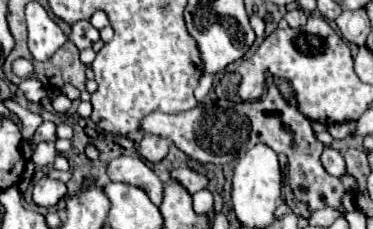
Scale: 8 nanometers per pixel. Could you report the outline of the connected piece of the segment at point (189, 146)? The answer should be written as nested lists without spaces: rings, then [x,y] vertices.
[[[268,82],[268,88],[262,94],[262,98],[254,102],[224,100],[224,102],[198,104],[196,108],[178,114],[164,114],[164,112],[150,114],[142,122],[142,130],[148,134],[170,138],[170,142],[176,144],[186,156],[210,164],[234,162],[244,152],[248,152],[256,142],[264,142],[274,152],[286,154],[290,162],[290,180],[288,180],[290,188],[300,202],[308,204],[310,212],[316,212],[326,206],[336,206],[344,210],[344,206],[340,204],[344,188],[340,180],[330,176],[320,162],[324,146],[316,140],[310,122],[286,102],[286,98],[282,96],[280,88],[274,82]]]

